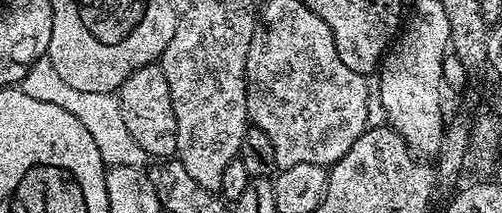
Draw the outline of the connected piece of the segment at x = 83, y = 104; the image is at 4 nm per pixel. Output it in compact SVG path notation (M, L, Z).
M47 56L37 59L37 63L29 67L21 88L25 95L41 99L41 103L53 103L53 107L61 107L61 111L69 111L73 119L78 119L85 126L85 131L93 135L93 143L97 143L97 151L101 151L104 165L143 167L148 164L147 153L141 151L140 145L133 140L133 135L129 135L129 127L125 127L125 115L121 115L119 98L115 93L77 91L77 87L69 87L69 83L65 83L65 79L53 71L53 63L49 63Z

